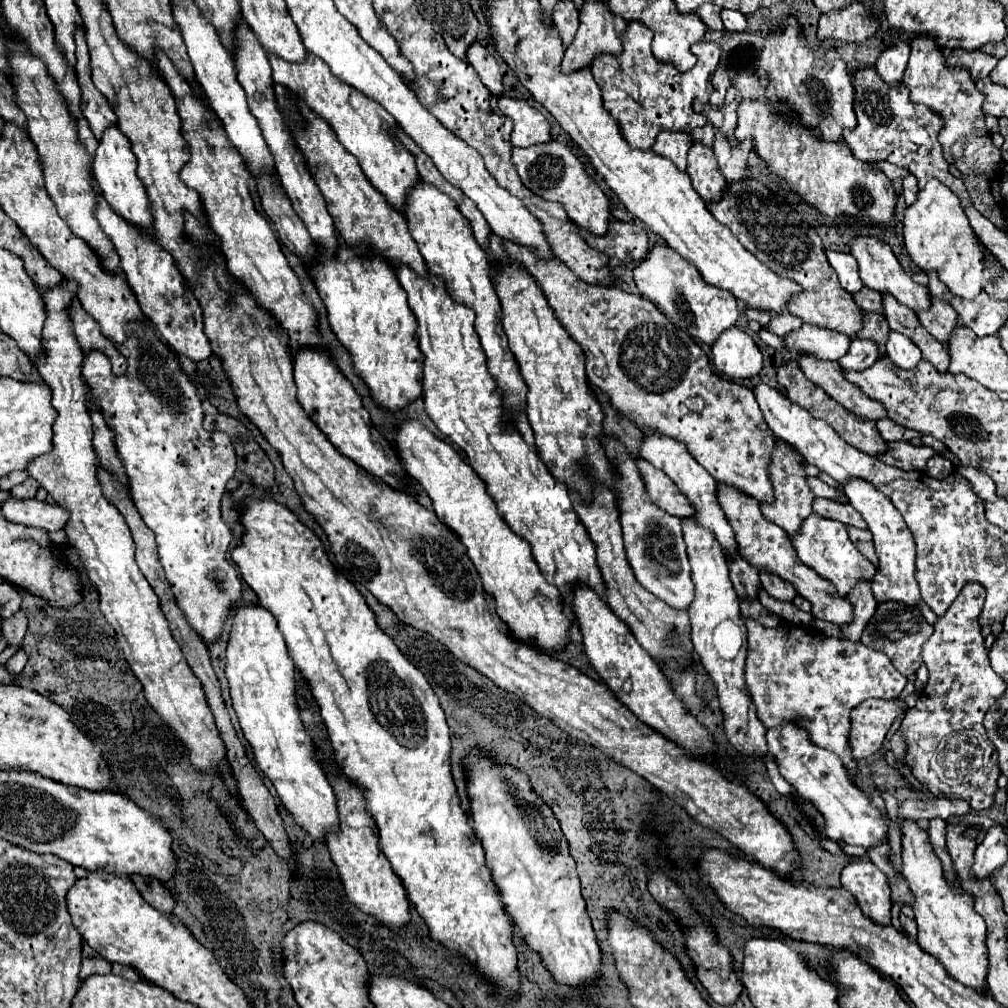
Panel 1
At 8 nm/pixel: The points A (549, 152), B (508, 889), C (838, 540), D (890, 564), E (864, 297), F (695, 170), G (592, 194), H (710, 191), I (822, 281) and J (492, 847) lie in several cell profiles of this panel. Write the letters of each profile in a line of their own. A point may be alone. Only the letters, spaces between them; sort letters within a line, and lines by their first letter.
A G
B J
C
D
E
F H
I

